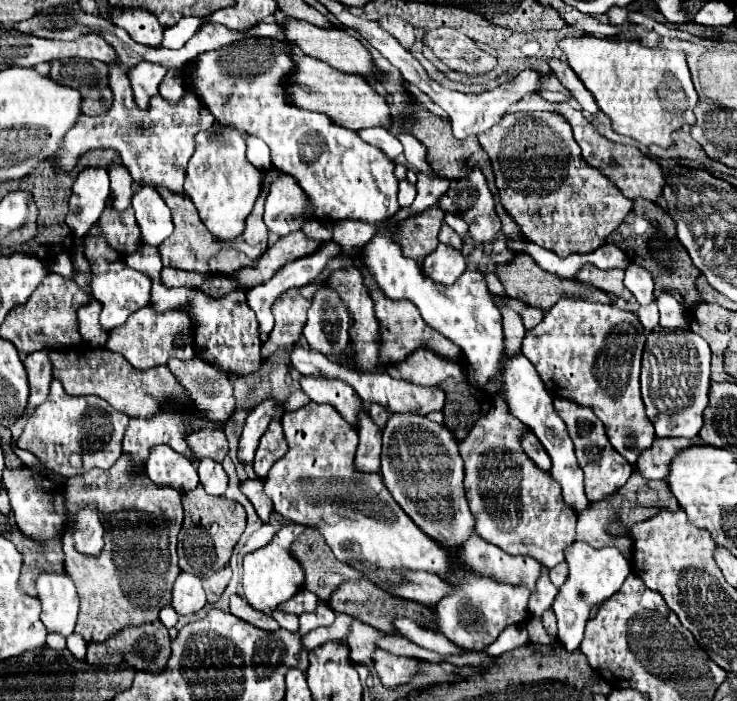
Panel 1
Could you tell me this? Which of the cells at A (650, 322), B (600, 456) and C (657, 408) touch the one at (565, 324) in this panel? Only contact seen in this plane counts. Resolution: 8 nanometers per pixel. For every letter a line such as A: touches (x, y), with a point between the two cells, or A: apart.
A: touches (640, 322)
B: touches (603, 426)
C: touches (640, 388)

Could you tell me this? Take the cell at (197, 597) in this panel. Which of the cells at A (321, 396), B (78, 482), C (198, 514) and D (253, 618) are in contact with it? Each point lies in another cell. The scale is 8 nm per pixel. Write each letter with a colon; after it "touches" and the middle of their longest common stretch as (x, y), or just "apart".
A: apart
B: touches (172, 587)
C: touches (192, 574)
D: apart

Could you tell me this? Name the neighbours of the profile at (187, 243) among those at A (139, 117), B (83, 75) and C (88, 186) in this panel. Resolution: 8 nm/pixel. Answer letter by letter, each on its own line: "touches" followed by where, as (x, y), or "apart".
A: touches (167, 187)
B: apart
C: apart

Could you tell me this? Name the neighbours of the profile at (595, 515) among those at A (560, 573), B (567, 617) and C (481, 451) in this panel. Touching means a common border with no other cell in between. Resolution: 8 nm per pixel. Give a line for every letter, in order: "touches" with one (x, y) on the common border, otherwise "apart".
A: apart
B: touches (604, 546)
C: touches (575, 527)

